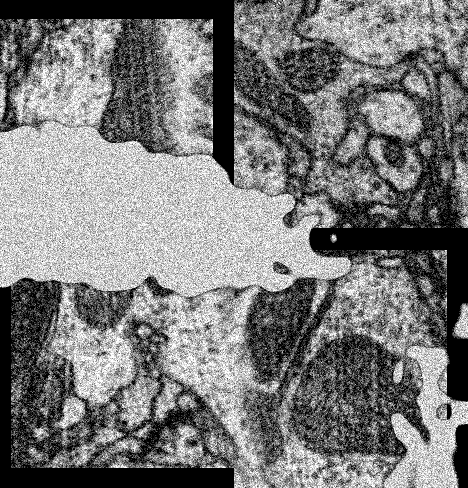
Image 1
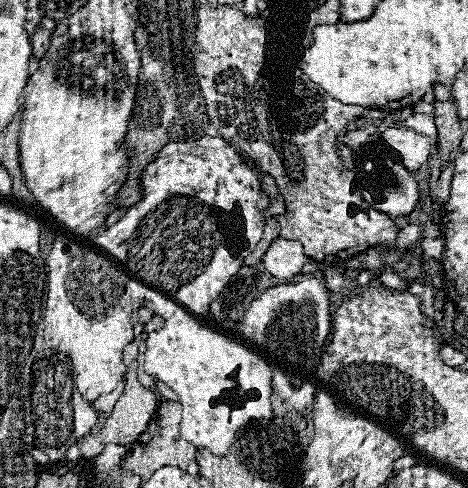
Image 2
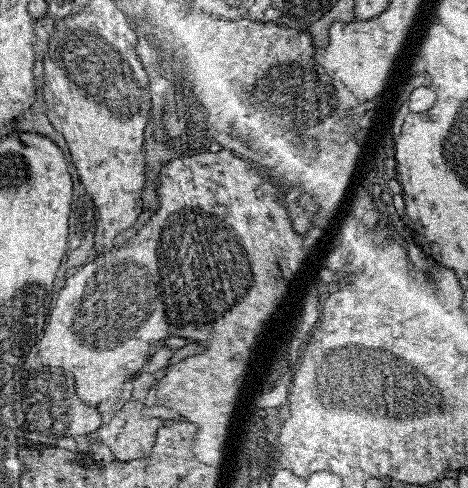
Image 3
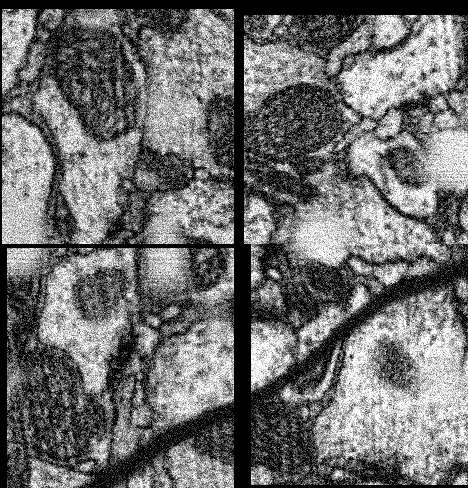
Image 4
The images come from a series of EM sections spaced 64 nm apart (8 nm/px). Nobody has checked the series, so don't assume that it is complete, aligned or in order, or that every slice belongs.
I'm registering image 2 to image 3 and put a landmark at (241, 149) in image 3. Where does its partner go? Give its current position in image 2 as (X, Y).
(228, 136)

